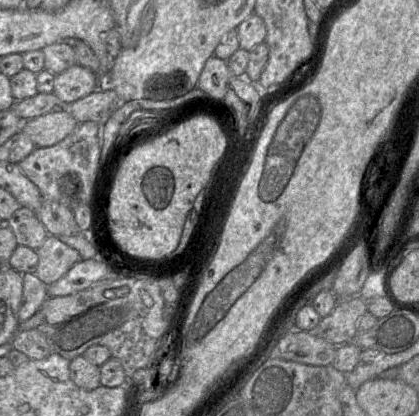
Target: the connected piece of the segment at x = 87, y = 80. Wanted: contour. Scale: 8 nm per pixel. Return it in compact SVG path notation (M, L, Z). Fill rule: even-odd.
M75 64L55 76L53 93L60 105L71 103L91 94L99 87L99 77L90 69Z

